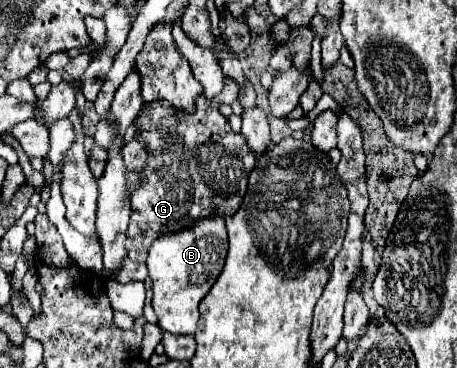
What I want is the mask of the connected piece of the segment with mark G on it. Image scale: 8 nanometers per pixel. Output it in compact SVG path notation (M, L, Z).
M226 77L224 89L214 99L208 101L200 95L194 113L172 109L172 105L164 101L152 101L152 105L140 109L134 125L138 127L136 139L148 151L148 169L144 169L144 185L130 197L132 215L126 249L132 261L144 263L150 243L162 233L182 231L200 217L228 217L240 209L256 157L244 137L234 133L228 119L218 111L219 103L229 105L238 96L238 83Z

